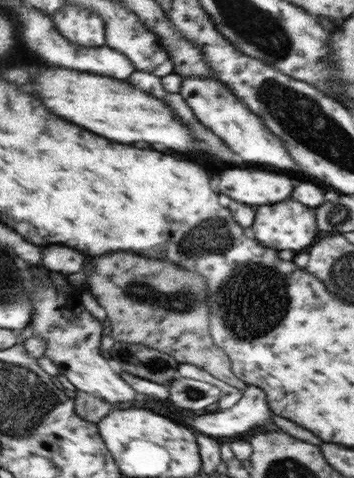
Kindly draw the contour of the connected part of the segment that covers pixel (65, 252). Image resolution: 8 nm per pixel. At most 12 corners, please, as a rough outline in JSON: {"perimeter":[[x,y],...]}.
{"perimeter":[[64,245],[44,246],[43,266],[65,275],[80,272],[88,260]]}

